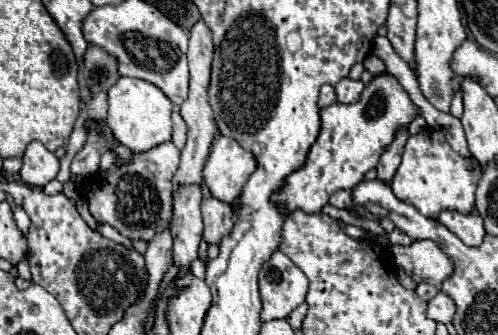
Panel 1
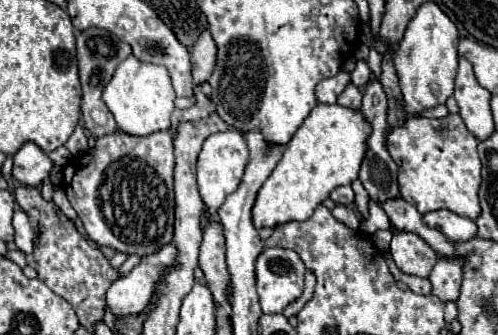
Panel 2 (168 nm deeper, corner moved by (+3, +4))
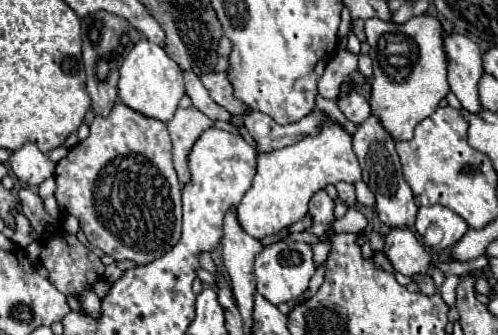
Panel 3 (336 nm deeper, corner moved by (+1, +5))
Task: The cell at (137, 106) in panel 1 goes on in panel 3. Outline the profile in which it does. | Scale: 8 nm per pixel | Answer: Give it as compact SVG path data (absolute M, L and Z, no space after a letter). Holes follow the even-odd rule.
M141 39L121 65L119 99L127 107L133 107L135 111L141 111L143 115L149 115L153 119L161 119L163 123L167 123L177 111L177 105L183 93L185 93L185 81L183 81L183 71L179 69L179 65L165 53L161 45Z

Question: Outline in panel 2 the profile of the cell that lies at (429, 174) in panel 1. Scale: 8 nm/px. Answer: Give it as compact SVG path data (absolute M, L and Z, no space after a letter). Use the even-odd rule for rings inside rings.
M449 114L447 118L441 118L441 120L429 120L429 118L421 118L421 116L407 118L405 126L395 128L387 138L387 150L399 168L397 182L399 182L401 198L407 200L409 204L413 204L421 214L447 208L459 216L477 220L477 216L481 212L479 200L477 200L477 190L481 184L481 160L477 154L477 144L479 142L475 140L475 136L471 136L467 132L467 128L459 116Z

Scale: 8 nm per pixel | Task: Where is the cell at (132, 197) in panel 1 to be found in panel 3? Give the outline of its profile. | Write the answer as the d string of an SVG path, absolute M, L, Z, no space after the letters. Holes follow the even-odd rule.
M119 99L107 117L97 115L91 135L79 141L55 167L55 199L67 215L77 217L81 231L93 247L111 255L115 261L131 259L137 265L151 263L165 255L181 237L181 183L171 163L171 139L167 125L133 111Z

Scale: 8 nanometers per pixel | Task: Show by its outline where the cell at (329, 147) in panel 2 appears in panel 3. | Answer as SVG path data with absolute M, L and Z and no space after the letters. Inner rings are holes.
M331 119L315 137L257 155L257 173L251 189L237 207L237 221L247 235L263 239L265 235L273 235L279 229L303 219L307 215L309 199L319 189L339 181L361 181L361 167L351 149L351 135Z

